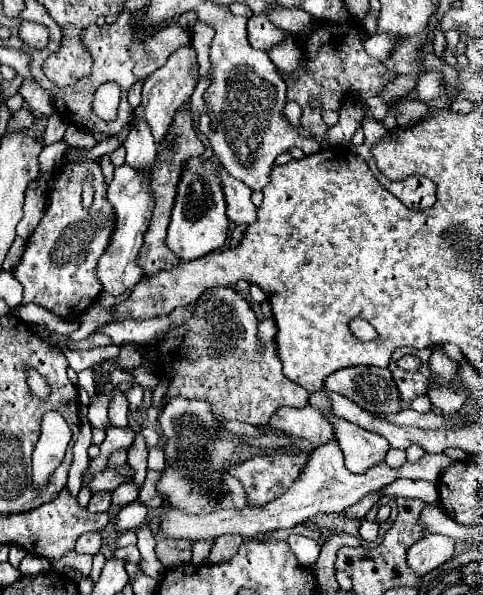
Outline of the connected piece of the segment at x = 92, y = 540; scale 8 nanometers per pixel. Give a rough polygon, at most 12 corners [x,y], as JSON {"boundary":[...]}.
{"boundary":[[99,532],[83,534],[75,552],[95,556],[101,548]]}

